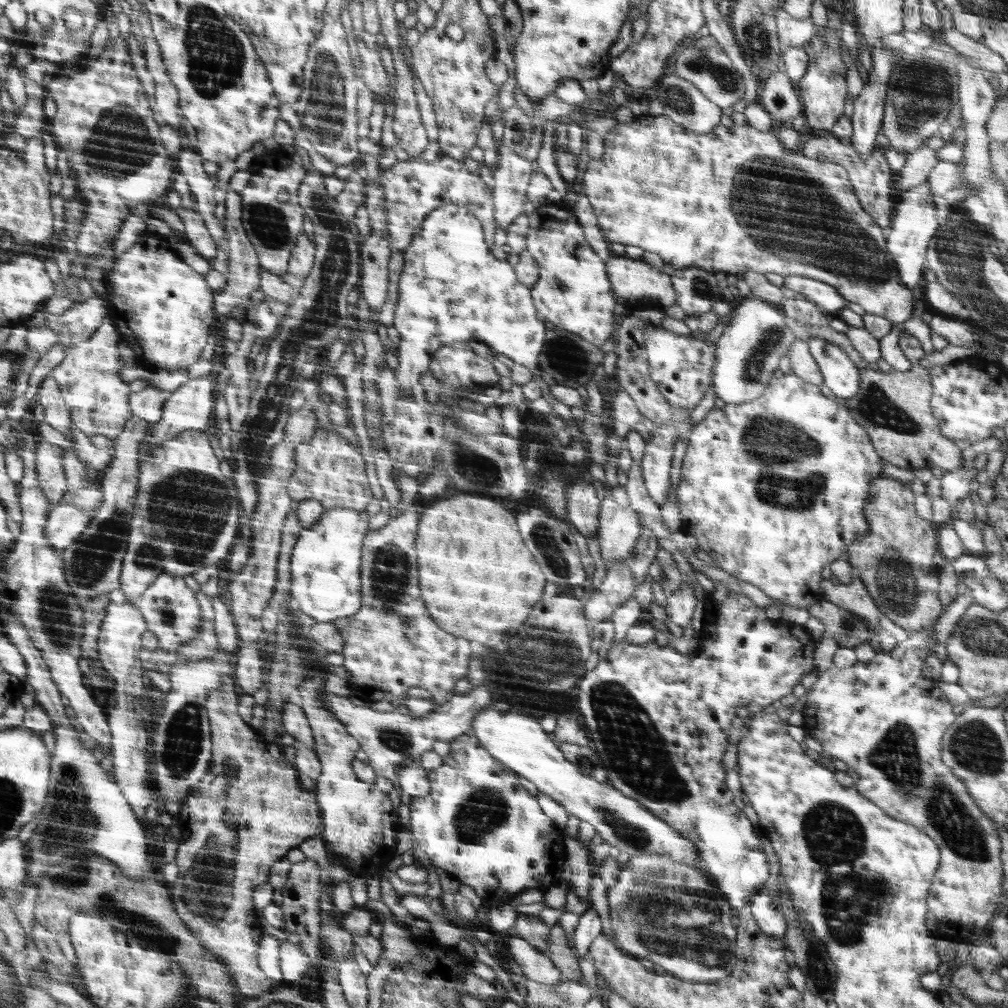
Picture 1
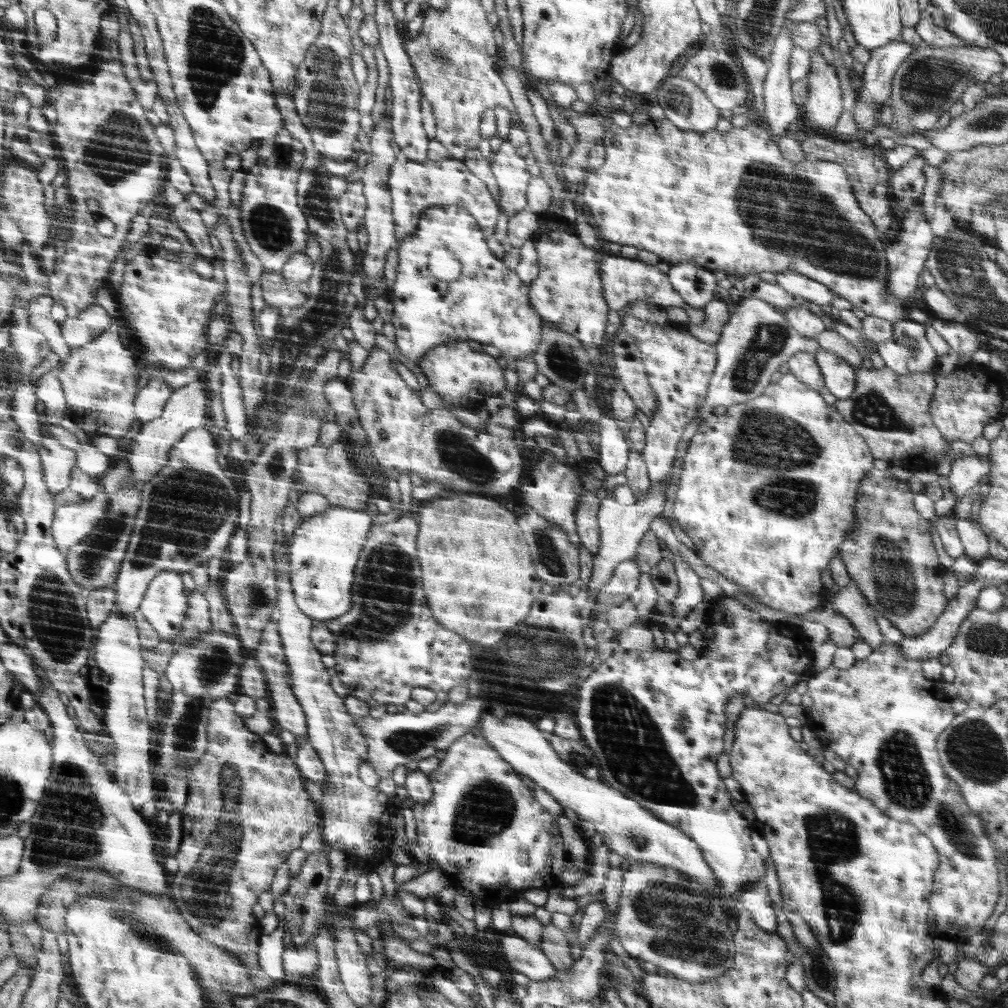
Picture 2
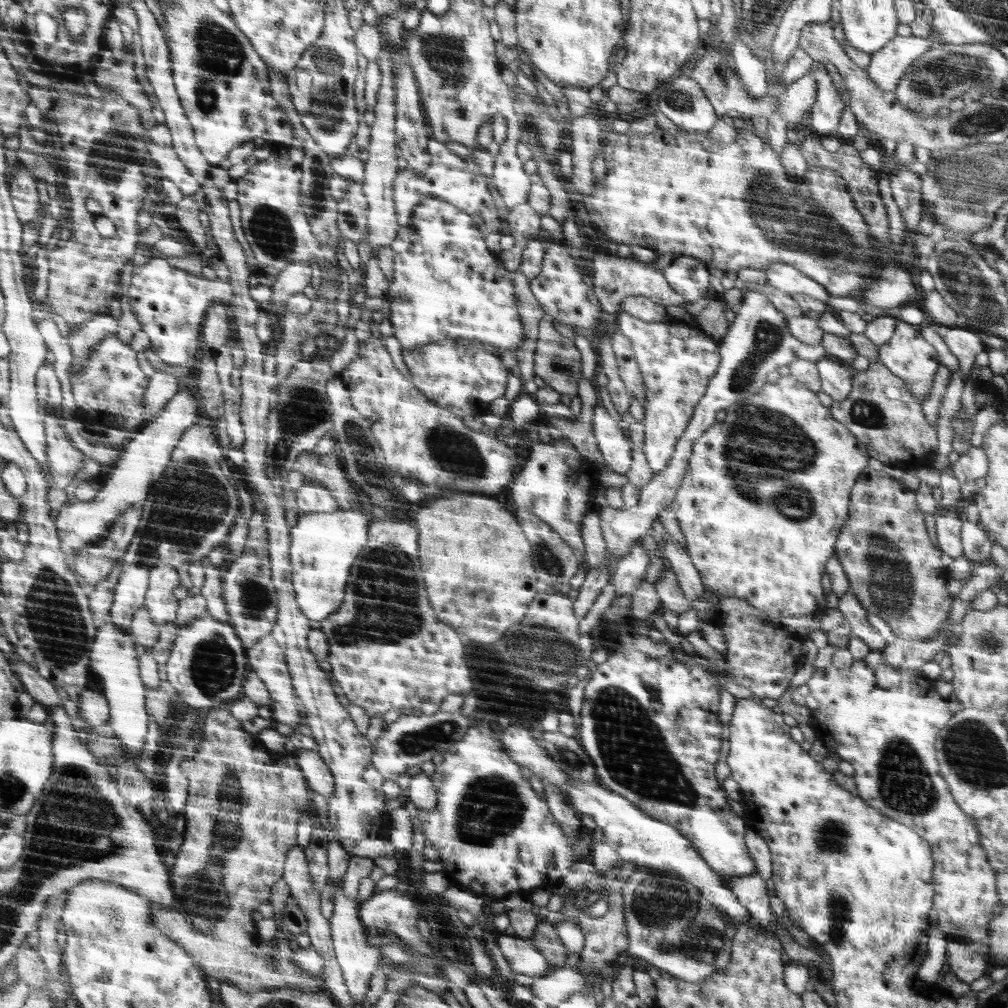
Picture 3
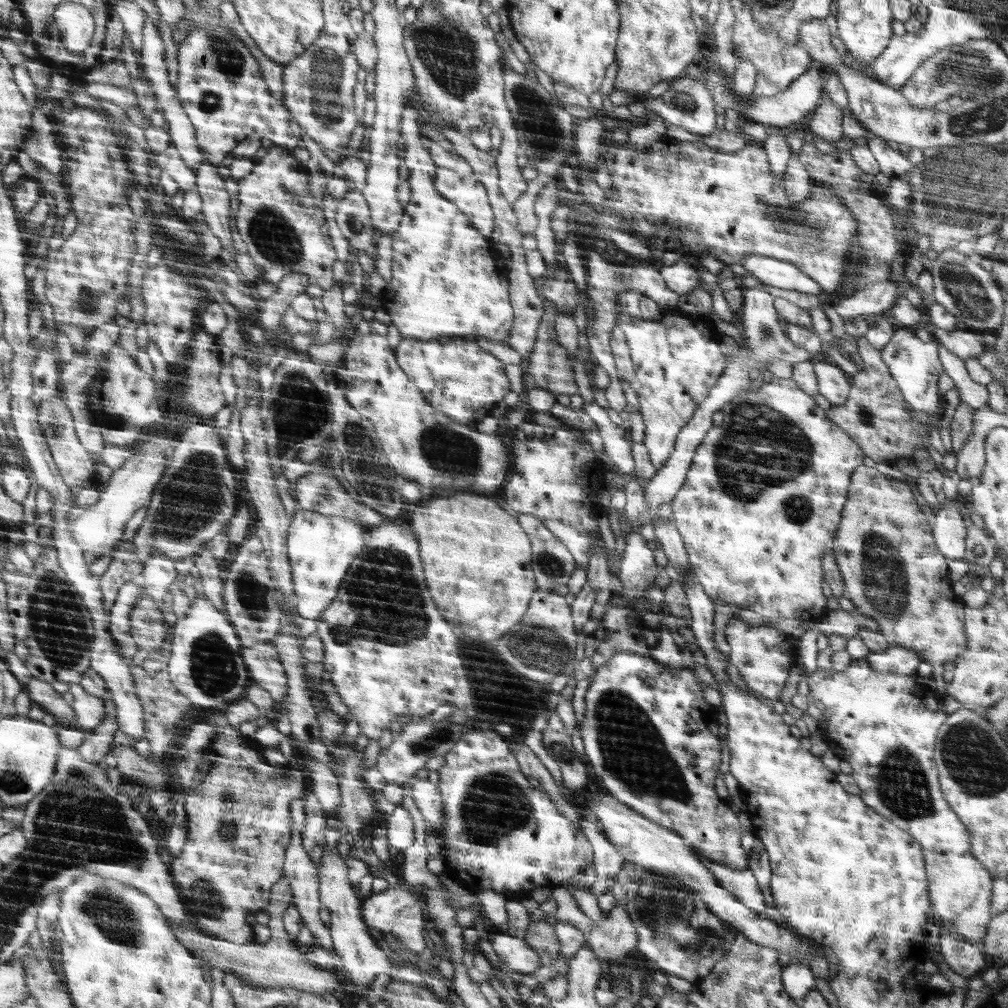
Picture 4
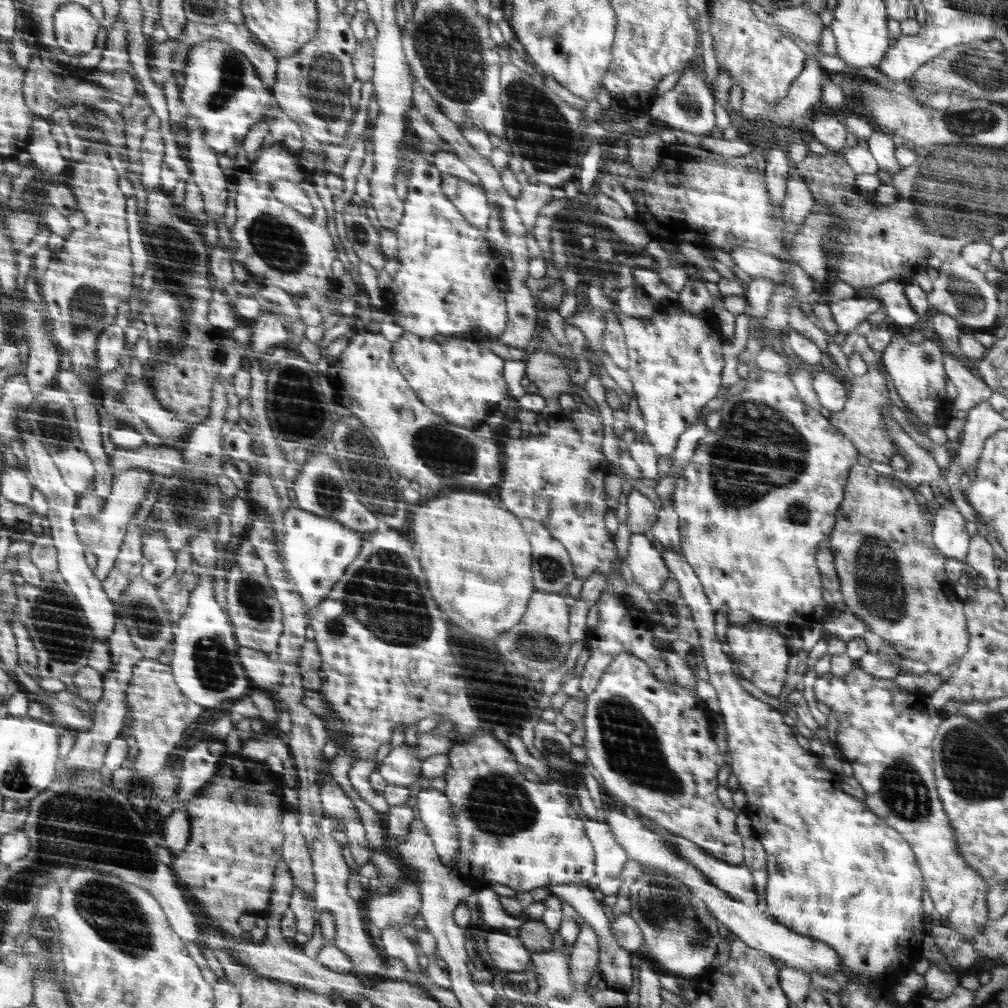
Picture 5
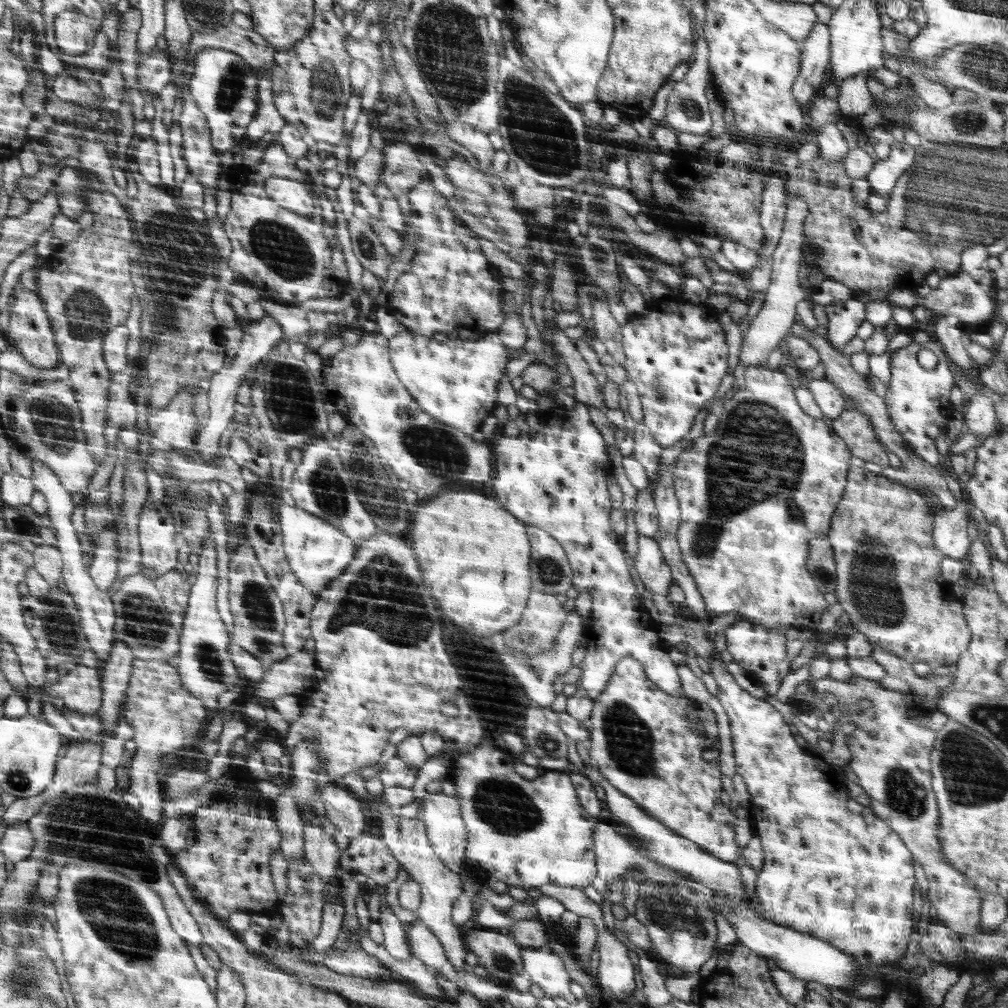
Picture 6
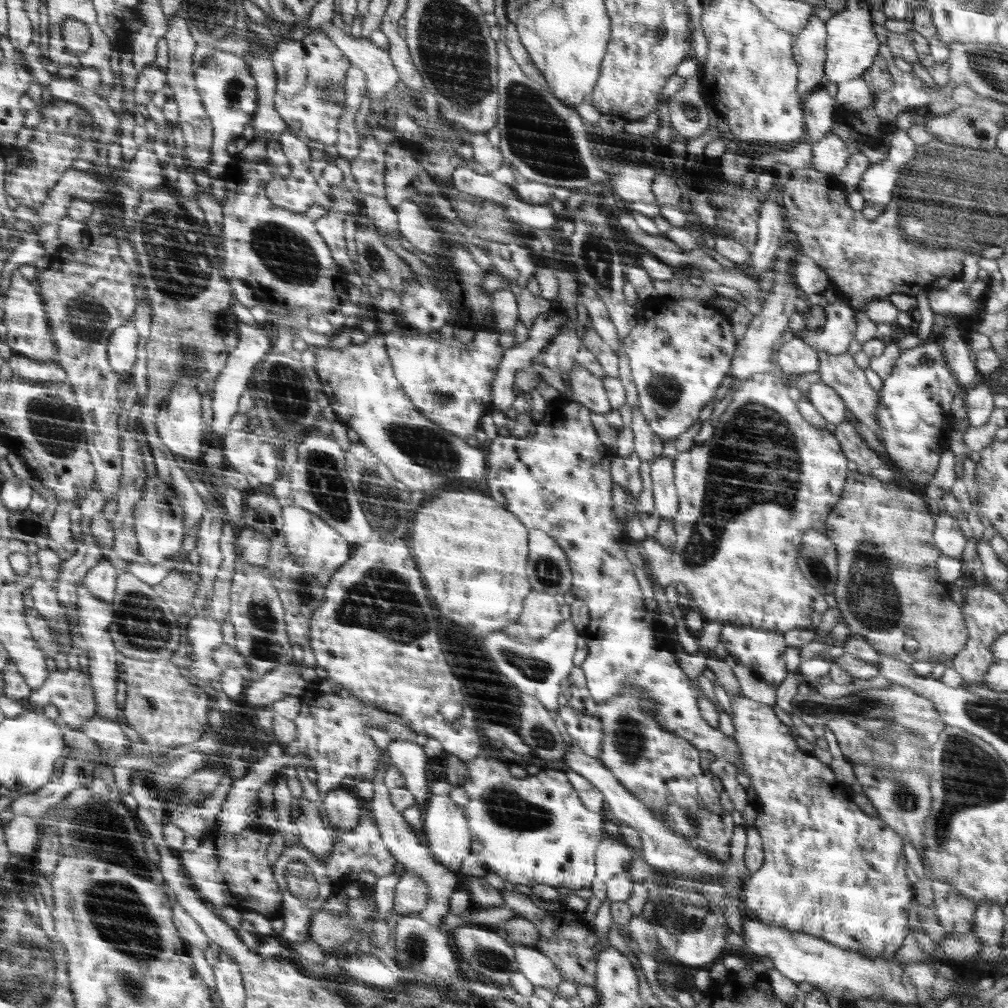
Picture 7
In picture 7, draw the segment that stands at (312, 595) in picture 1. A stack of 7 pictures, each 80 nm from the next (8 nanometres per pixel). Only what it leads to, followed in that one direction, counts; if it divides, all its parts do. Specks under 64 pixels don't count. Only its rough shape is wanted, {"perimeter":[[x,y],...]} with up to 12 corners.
{"perimeter":[[284,502],[287,547],[310,574],[332,576],[354,547],[316,513]]}

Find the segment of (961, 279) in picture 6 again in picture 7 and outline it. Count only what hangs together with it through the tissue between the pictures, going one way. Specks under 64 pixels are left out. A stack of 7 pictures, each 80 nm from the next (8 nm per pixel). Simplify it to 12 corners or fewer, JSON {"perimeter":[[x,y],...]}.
{"perimeter":[[962,282],[929,291],[932,312],[980,314],[980,300],[966,298]]}

